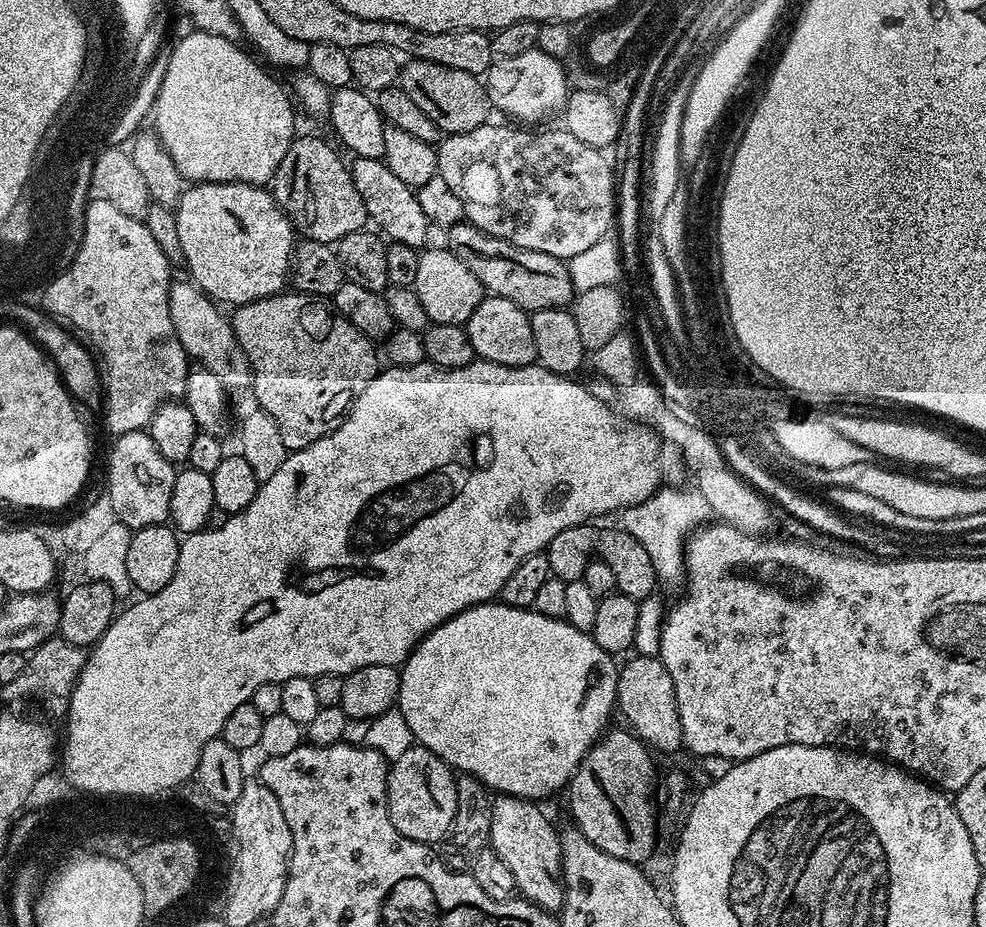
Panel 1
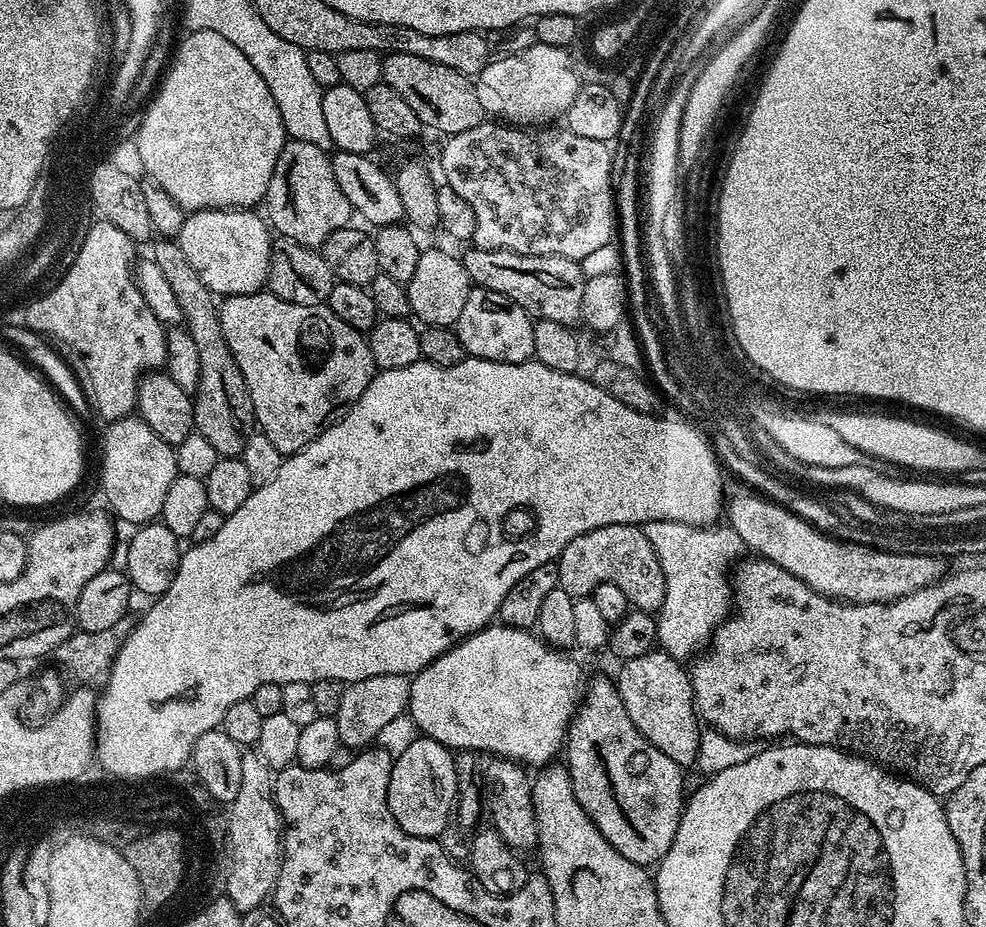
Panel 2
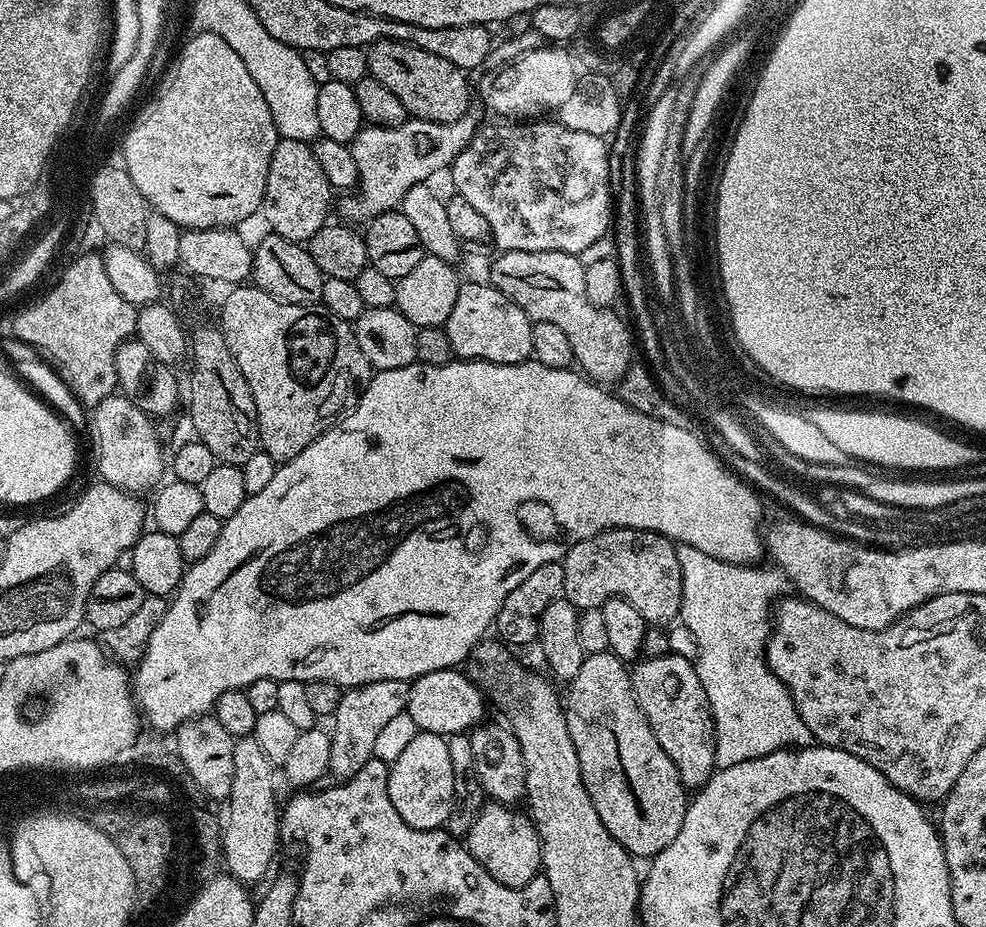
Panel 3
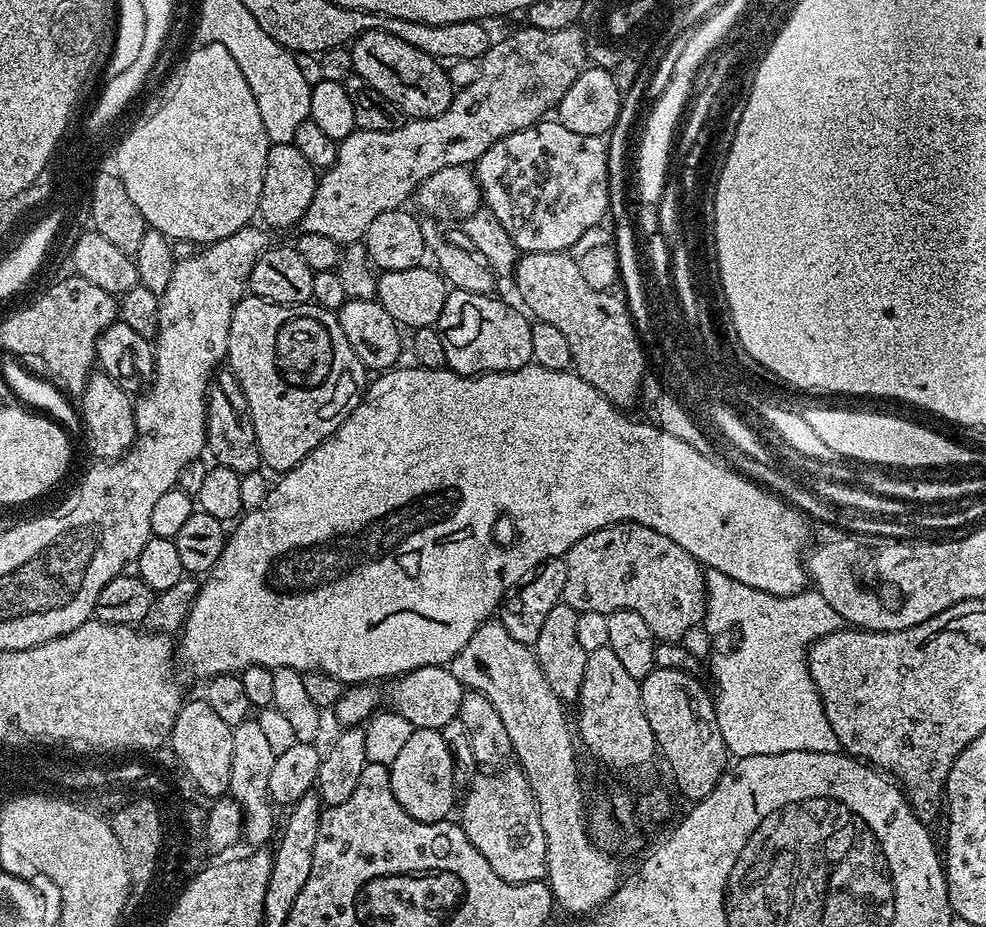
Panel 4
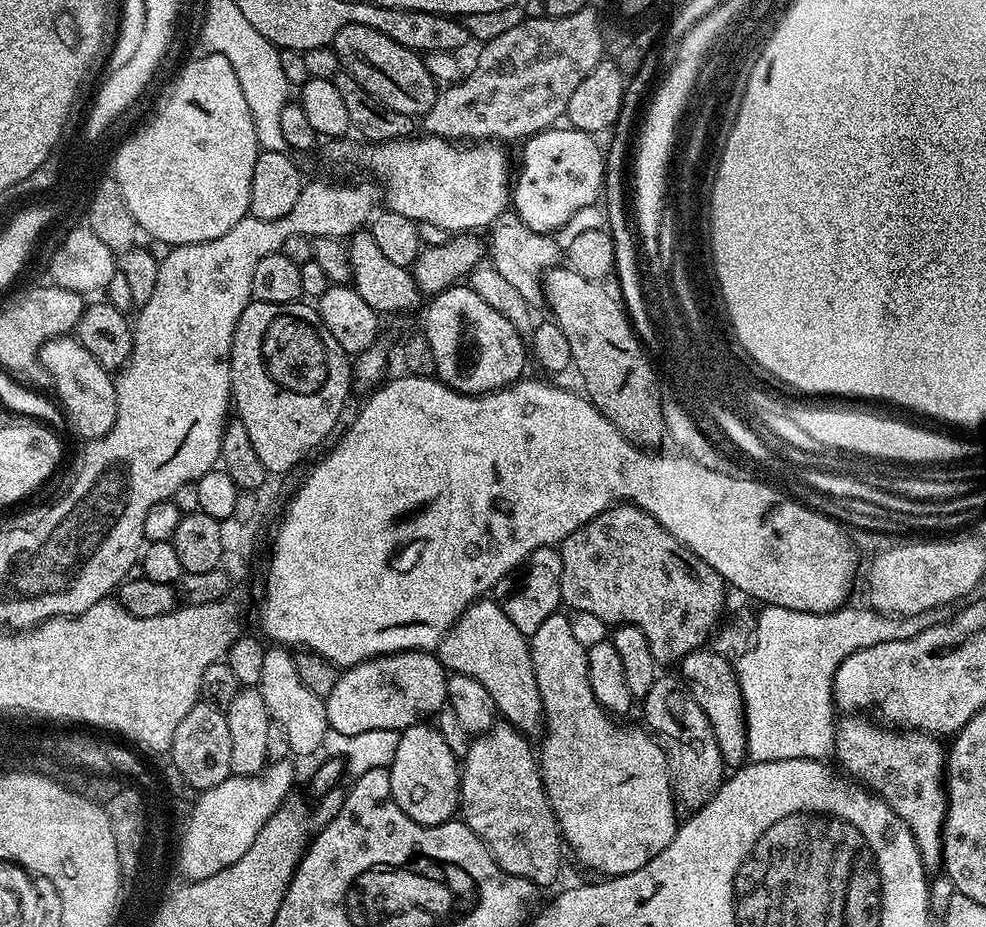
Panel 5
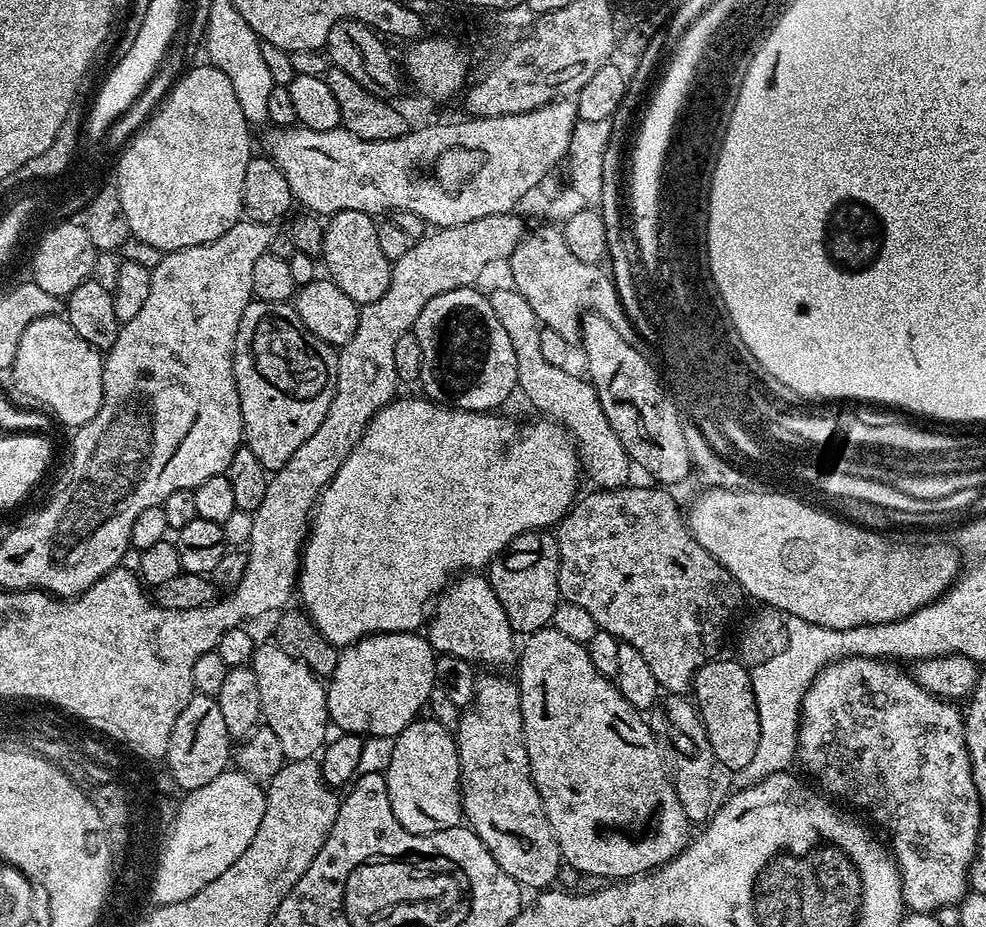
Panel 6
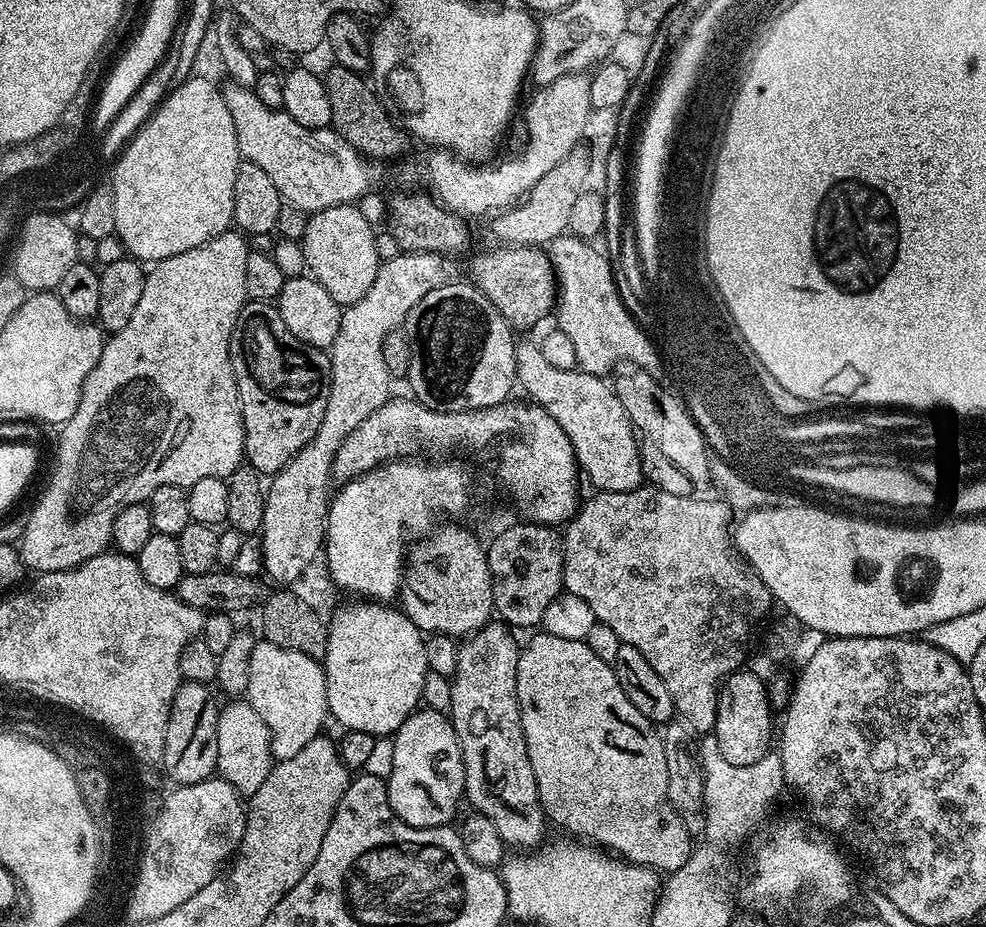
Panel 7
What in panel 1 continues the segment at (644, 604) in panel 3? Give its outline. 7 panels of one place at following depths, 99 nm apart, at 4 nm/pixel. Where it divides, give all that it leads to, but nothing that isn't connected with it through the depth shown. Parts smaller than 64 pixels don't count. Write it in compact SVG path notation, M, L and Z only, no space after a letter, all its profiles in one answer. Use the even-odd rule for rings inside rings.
M586 523L567 528L548 543L546 555L550 562L551 575L565 582L581 579L584 568L590 563L590 557L595 554L606 562L606 566L610 566L610 570L614 570L616 587L621 593L637 602L647 601L651 597L648 595L655 590L656 584L658 585L658 577L654 562L650 562L650 554L646 554L646 546L642 546L642 542L624 531L623 527L604 528L601 532L592 527L596 526Z

